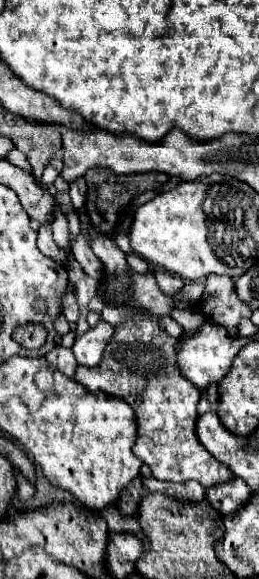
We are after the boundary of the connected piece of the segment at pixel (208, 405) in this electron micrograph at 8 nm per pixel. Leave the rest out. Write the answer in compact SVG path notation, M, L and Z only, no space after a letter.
M218 385L208 387L208 391L202 391L202 397L198 401L198 413L204 411L216 411L216 403L218 403Z

